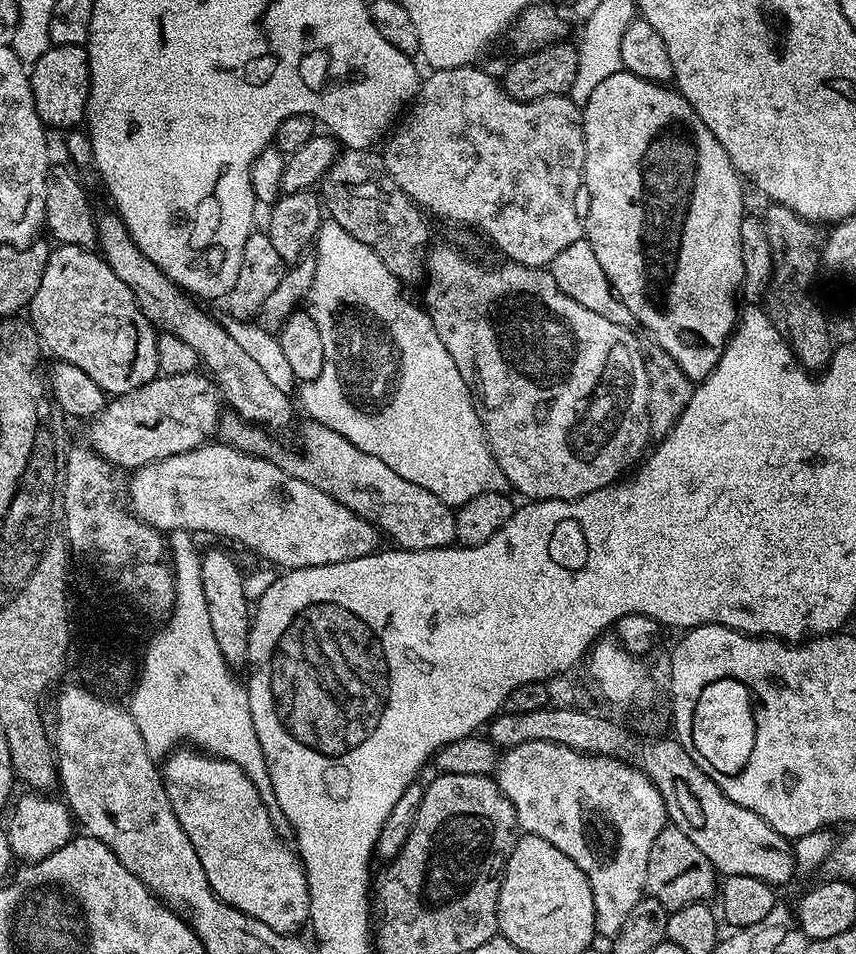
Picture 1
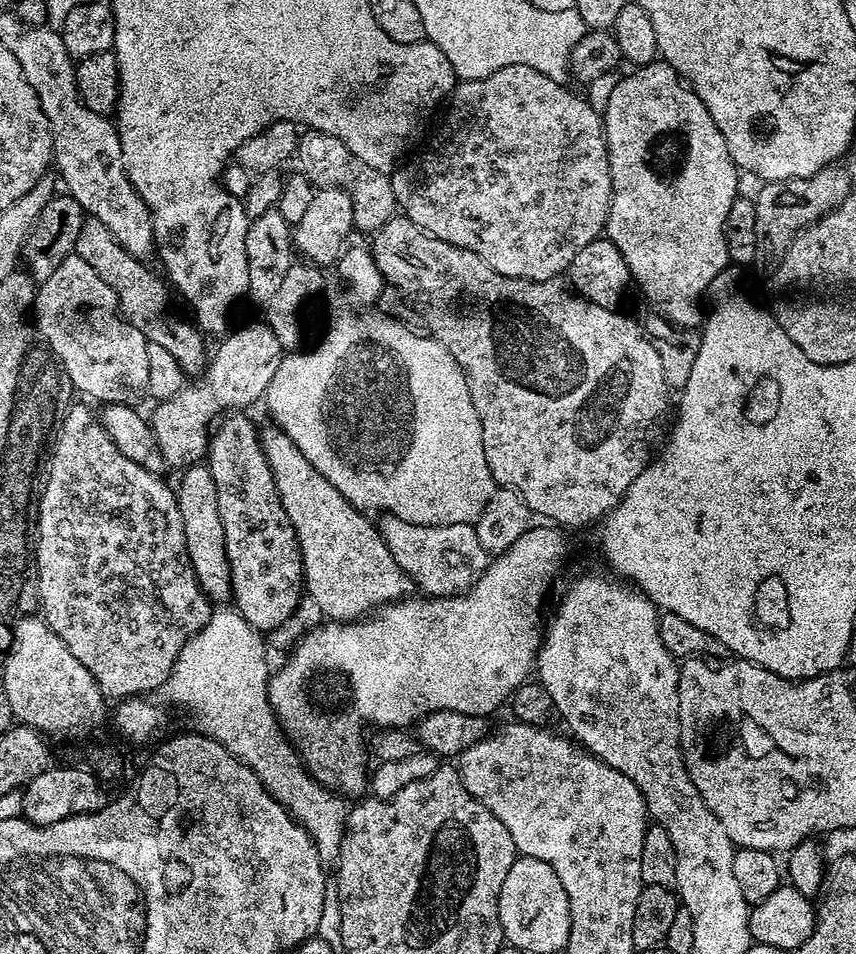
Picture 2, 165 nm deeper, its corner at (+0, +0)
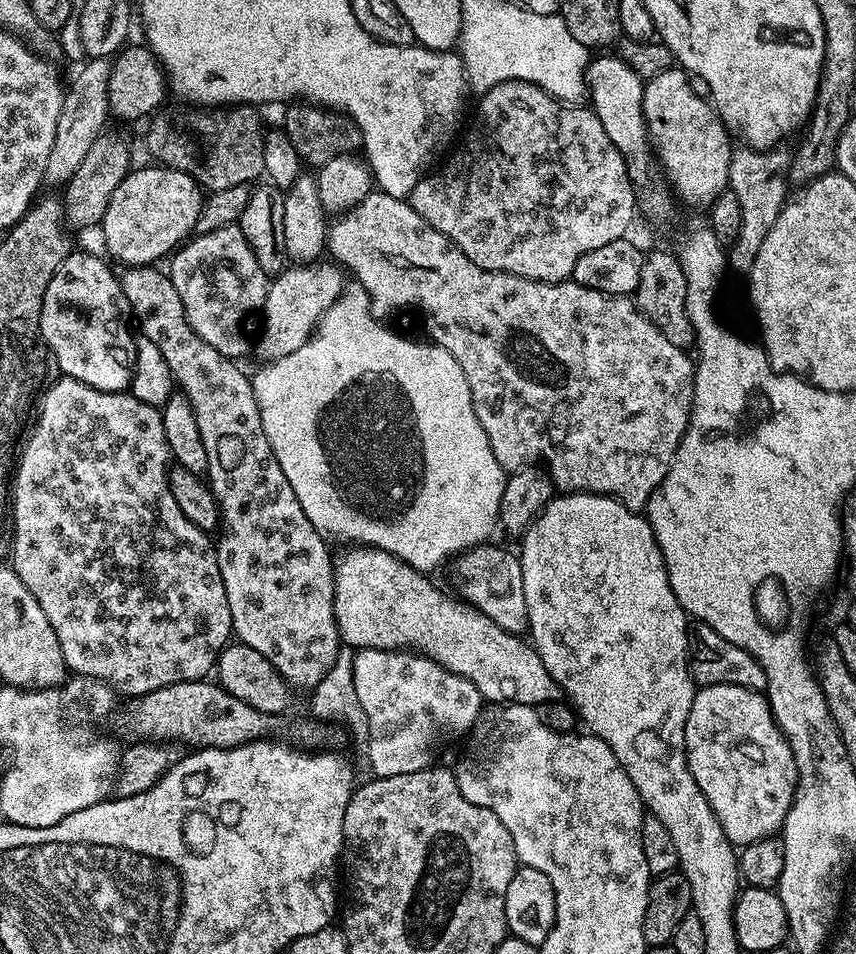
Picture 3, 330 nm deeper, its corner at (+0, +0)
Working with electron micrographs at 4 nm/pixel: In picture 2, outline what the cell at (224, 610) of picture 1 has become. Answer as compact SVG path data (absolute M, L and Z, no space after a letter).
M207 463L189 464L183 469L180 485L174 491L178 502L178 514L182 514L182 534L186 534L186 554L194 566L194 574L200 583L200 589L209 601L231 601L232 574L226 552L226 530L222 530L222 514L218 514L218 490L210 474Z

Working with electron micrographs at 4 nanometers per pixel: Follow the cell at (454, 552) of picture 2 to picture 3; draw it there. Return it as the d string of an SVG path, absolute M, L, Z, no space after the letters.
M485 542L460 553L455 557L456 576L460 579L460 592L465 601L478 609L494 626L502 626L514 636L528 632L528 611L526 594L522 594L522 566L515 551L495 548L492 542Z

